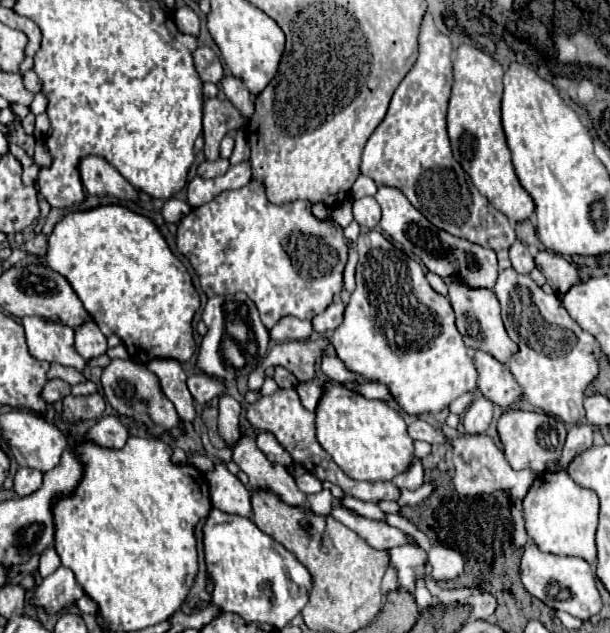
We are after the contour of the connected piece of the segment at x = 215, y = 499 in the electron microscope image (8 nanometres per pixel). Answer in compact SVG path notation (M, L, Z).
M223 463L215 465L215 471L207 473L209 489L211 489L211 503L225 513L251 517L251 493L249 489L233 475Z

